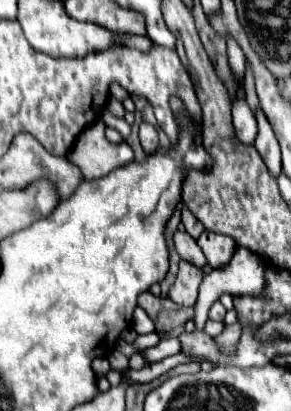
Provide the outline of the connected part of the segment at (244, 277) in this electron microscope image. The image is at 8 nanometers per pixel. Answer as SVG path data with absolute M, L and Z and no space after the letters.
M238 248L226 270L212 270L204 276L196 300L194 330L202 330L208 320L208 308L222 294L258 294L264 290L264 262L254 252Z

